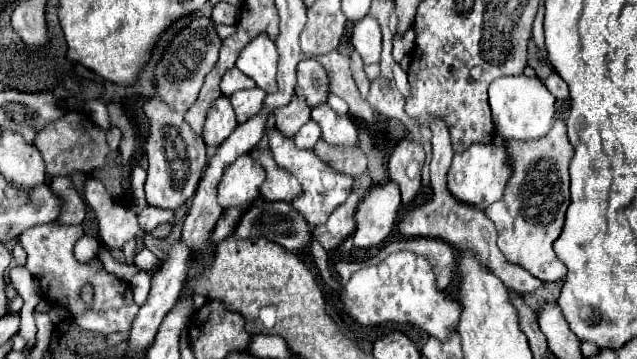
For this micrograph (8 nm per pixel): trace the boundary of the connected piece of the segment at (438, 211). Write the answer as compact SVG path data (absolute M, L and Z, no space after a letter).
M432 118L428 124L430 132L432 132L432 161L430 162L430 183L434 194L426 204L416 206L414 210L410 210L408 214L402 216L402 220L398 222L398 232L404 238L440 238L456 248L470 248L470 252L474 252L474 256L478 256L478 260L482 260L482 264L486 264L486 268L490 268L490 272L494 272L506 288L514 288L518 292L534 292L542 282L534 276L530 276L524 268L510 264L502 252L496 246L496 230L494 224L486 218L486 214L474 206L468 204L460 204L458 200L454 200L454 196L450 196L448 188L446 188L446 174L454 156L454 150L450 146L450 134L446 128L446 122L442 122L442 118Z

